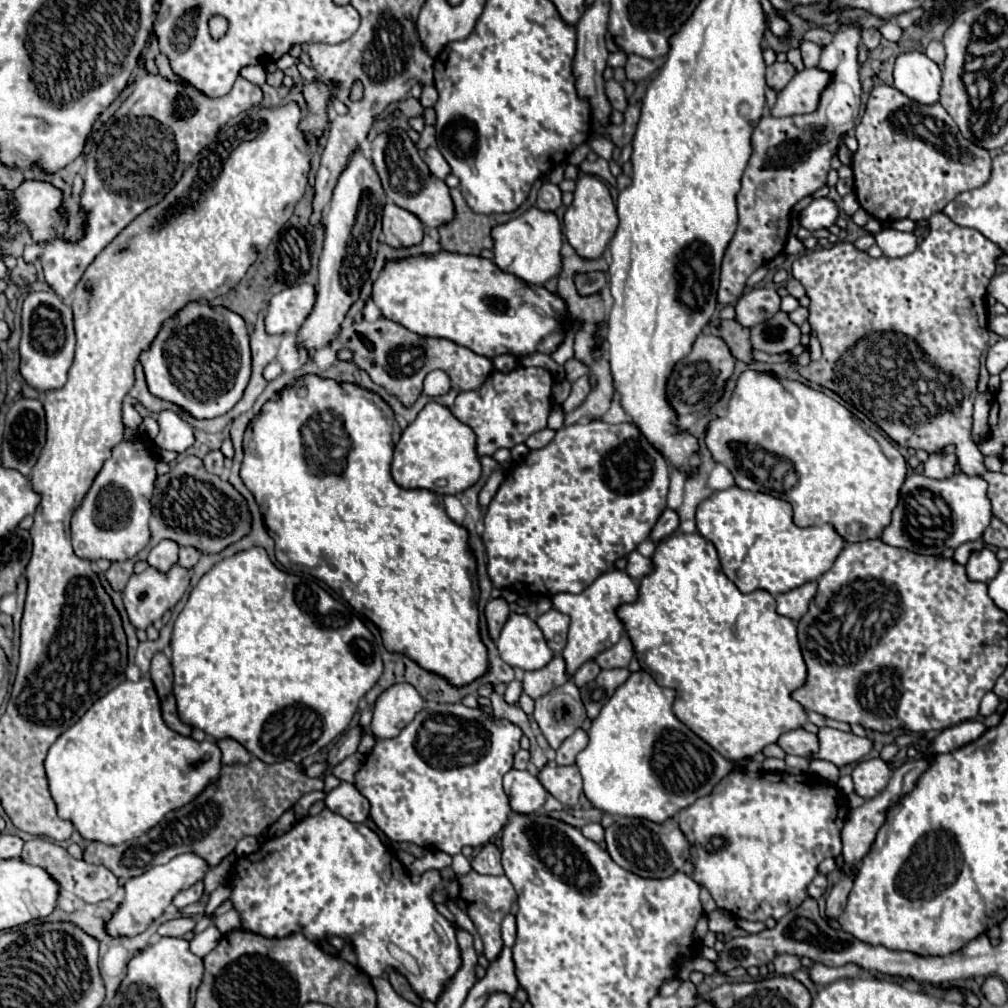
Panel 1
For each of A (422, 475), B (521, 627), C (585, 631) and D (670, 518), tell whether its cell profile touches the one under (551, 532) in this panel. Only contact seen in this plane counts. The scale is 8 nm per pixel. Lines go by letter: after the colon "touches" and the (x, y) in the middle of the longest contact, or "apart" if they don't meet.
A: apart
B: apart
C: touches (585, 588)
D: touches (655, 522)

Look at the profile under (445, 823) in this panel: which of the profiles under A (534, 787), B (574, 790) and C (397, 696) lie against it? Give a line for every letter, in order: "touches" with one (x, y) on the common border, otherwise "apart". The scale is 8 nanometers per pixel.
A: touches (505, 792)
B: apart
C: touches (404, 727)

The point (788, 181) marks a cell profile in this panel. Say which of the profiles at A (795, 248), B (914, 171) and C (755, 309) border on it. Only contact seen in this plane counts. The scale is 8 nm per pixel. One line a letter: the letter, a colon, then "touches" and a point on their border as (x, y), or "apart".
A: touches (785, 242)
B: touches (858, 116)
C: touches (739, 296)

